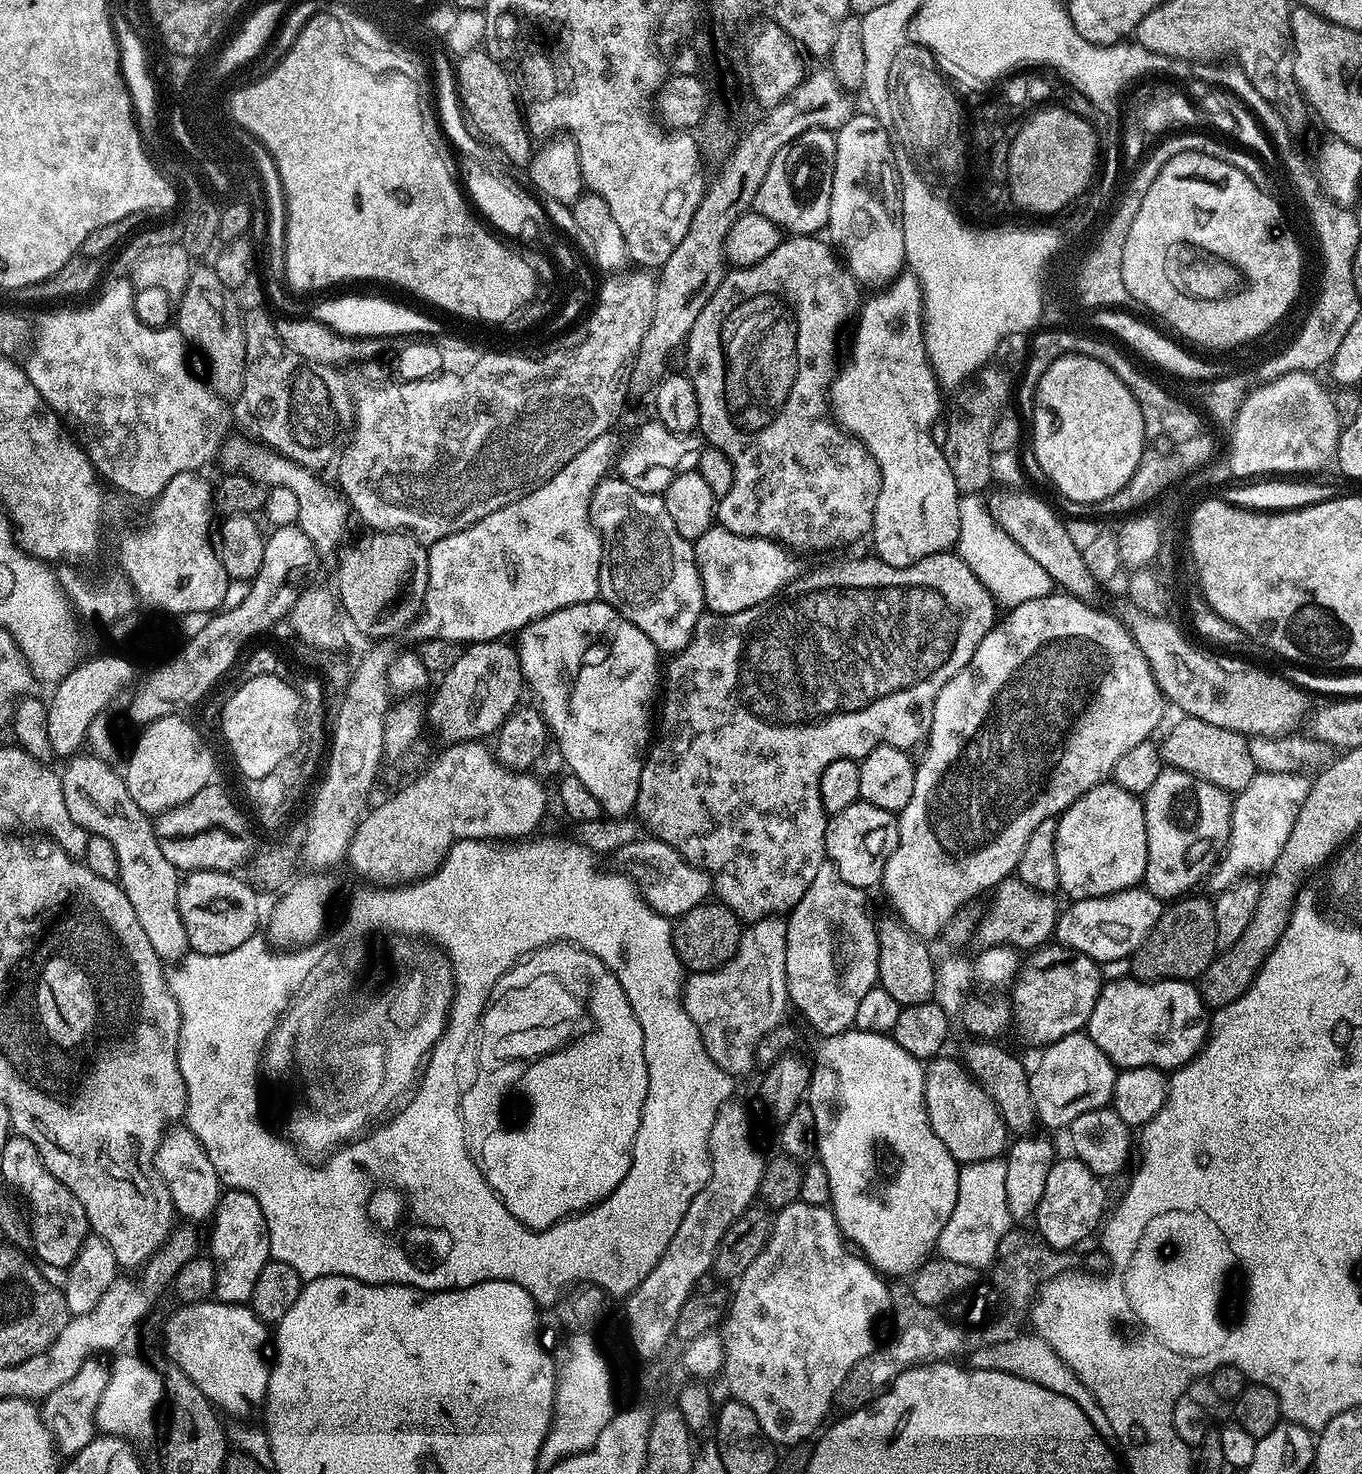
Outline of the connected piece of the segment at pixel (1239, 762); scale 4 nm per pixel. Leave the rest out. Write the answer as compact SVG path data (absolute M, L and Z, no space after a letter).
M1184 716L1180 720L1161 747L1162 758L1169 767L1194 773L1230 794L1239 794L1251 784L1258 769L1253 761L1247 737L1236 731L1223 730L1220 726L1202 722L1201 719Z

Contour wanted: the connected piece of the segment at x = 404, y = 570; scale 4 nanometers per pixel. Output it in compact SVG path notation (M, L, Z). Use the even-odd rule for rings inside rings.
M378 532L364 536L356 548L347 547L340 564L340 592L338 604L348 615L348 620L364 636L396 636L420 615L424 607L426 582L428 581L428 548L409 536L407 532Z

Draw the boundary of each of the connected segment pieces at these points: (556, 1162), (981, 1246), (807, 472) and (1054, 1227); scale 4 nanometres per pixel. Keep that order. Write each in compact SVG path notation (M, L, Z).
M567 942L547 944L516 963L493 986L491 995L501 996L506 987L516 987L535 976L564 976L562 983L586 997L592 1016L596 1016L596 1036L588 1036L588 1040L576 1044L576 1048L568 1048L568 1052L560 1052L560 1056L548 1056L548 1074L540 1074L540 1092L516 1092L516 1096L510 1098L510 1104L516 1100L516 1106L506 1106L508 1110L500 1110L498 1089L483 1081L465 1097L464 1116L474 1133L468 1150L476 1152L480 1168L484 1168L488 1180L496 1184L496 1194L506 1210L526 1227L539 1230L600 1203L626 1178L636 1147L640 1107L648 1093L649 1064L644 1053L642 1026L638 1026L628 992L622 990L618 978L597 956Z
M997 1158L994 1160L983 1160L982 1162L974 1162L973 1164L965 1164L960 1168L958 1174L958 1198L954 1202L954 1210L950 1213L950 1222L946 1222L946 1226L942 1226L942 1234L938 1238L936 1243L936 1252L941 1257L946 1259L952 1259L954 1262L960 1262L965 1266L974 1267L979 1270L985 1270L997 1259L996 1245L998 1243L998 1231L996 1232L996 1204L998 1208L998 1198L1002 1198L1006 1194L1006 1162L1003 1158Z
M789 235L781 239L780 245L769 256L762 258L762 262L752 264L749 268L729 271L718 286L718 290L714 290L714 294L706 302L702 314L698 314L686 341L686 349L688 348L686 375L691 380L698 398L699 435L711 447L728 456L733 466L733 485L730 486L729 492L718 500L715 523L739 536L761 536L763 540L775 541L793 553L828 552L831 548L844 548L847 544L856 544L863 536L865 539L872 530L880 489L878 462L860 439L845 431L836 422L830 411L830 389L838 372L835 360L836 339L839 338L844 323L861 311L862 288L838 259L837 253L827 243L825 244L816 236Z
M1057 1159L1050 1166L1050 1174L1046 1174L1046 1190L1042 1190L1042 1202L1038 1202L1034 1217L1035 1231L1051 1248L1075 1249L1075 1244L1082 1243L1095 1228L1097 1231L1105 1219L1104 1184L1081 1160Z

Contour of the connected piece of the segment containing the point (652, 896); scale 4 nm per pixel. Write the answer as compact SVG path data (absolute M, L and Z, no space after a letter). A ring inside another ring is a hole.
M638 838L632 844L618 849L620 856L644 864L644 890L642 899L659 916L675 918L705 903L711 891L711 877L698 866L683 860L666 842L655 838Z

